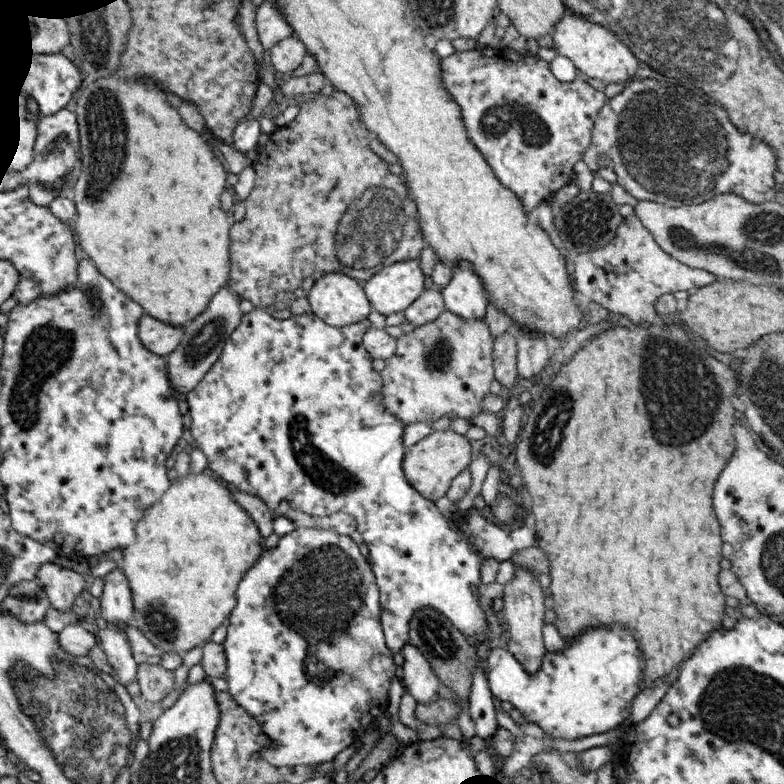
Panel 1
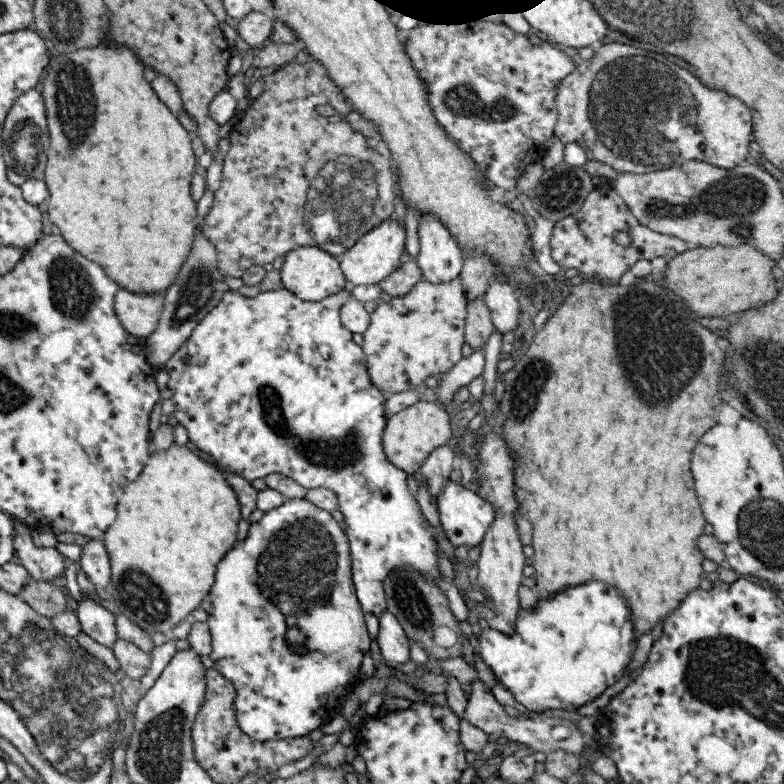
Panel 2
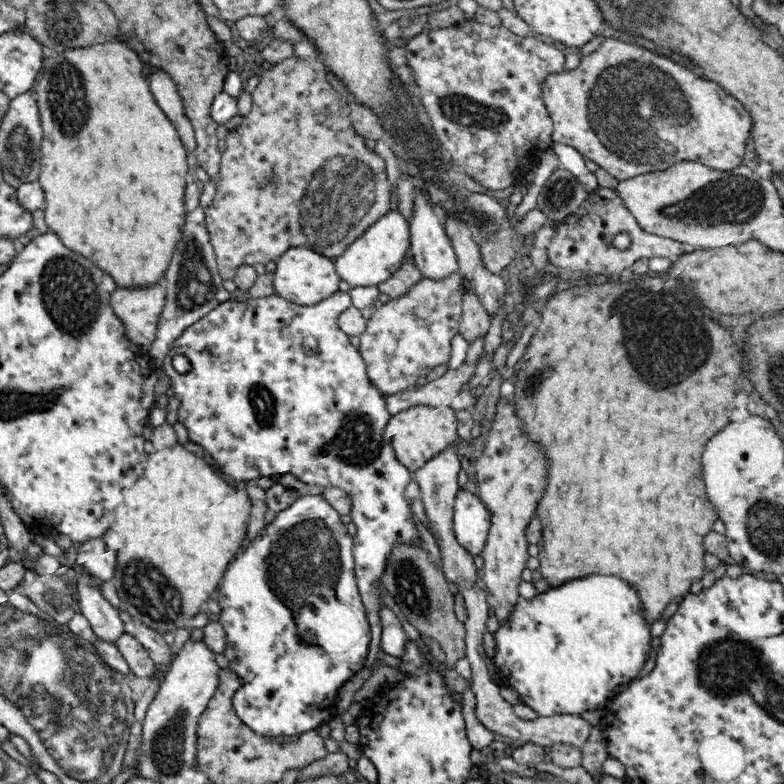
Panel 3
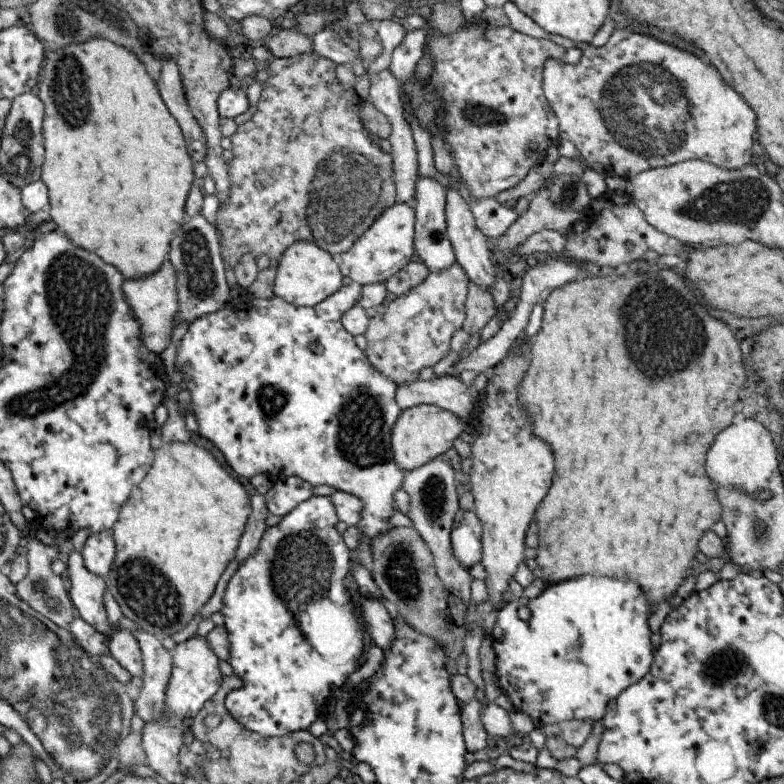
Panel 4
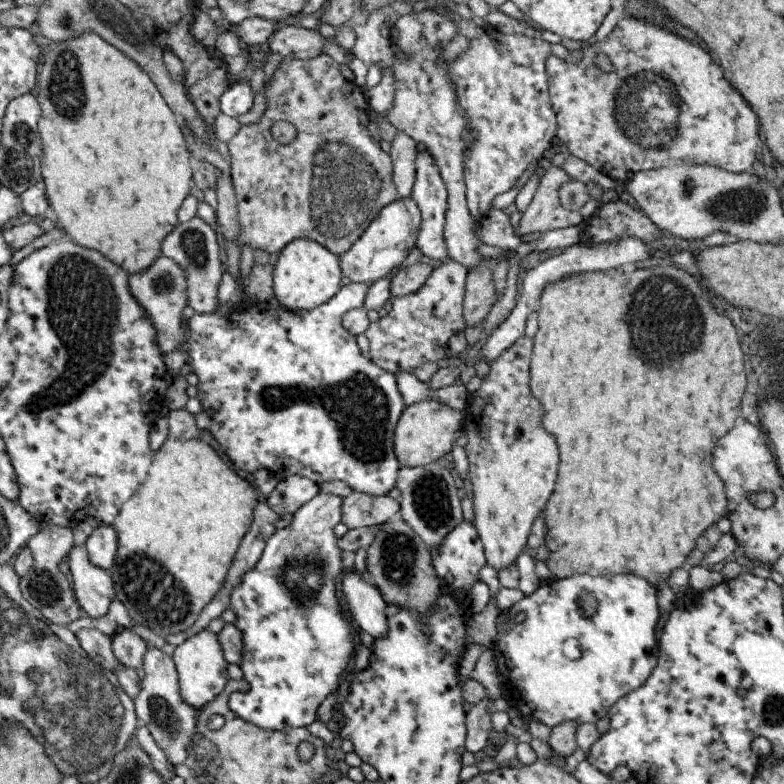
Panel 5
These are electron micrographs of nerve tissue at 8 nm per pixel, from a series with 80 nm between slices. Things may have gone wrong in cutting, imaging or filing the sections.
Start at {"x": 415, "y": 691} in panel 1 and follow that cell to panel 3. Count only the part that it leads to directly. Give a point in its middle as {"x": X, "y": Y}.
{"x": 395, "y": 640}

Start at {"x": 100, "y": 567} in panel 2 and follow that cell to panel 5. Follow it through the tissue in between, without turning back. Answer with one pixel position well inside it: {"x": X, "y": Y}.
{"x": 103, "y": 547}

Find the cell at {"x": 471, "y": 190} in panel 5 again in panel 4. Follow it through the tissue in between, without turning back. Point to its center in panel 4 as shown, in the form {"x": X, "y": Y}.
{"x": 498, "y": 124}

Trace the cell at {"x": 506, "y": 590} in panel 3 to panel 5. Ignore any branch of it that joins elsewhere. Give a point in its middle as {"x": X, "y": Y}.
{"x": 512, "y": 462}

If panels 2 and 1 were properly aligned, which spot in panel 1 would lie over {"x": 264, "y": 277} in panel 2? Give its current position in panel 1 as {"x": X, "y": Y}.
{"x": 291, "y": 303}

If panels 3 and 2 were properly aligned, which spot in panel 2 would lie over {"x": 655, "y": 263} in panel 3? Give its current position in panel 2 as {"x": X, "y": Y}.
{"x": 660, "y": 261}

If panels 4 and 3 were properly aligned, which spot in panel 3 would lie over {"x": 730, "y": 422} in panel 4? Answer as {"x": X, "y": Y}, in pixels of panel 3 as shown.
{"x": 735, "y": 420}

